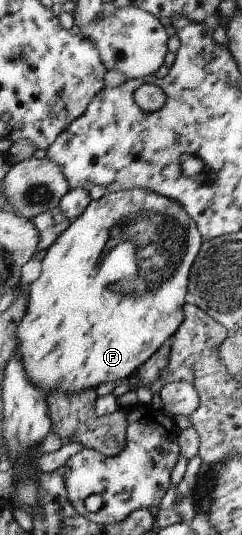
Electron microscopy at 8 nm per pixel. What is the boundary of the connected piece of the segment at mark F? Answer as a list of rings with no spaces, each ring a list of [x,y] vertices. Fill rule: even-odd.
[[[127,189],[106,193],[98,201],[91,201],[85,212],[77,219],[73,220],[66,231],[63,231],[43,259],[41,266],[43,270],[39,279],[31,283],[27,313],[19,327],[17,327],[17,341],[19,341],[17,355],[25,365],[25,373],[29,375],[29,381],[43,389],[47,394],[53,391],[63,391],[63,393],[77,393],[83,389],[93,389],[99,387],[101,383],[134,378],[140,365],[148,361],[165,341],[172,338],[183,322],[183,305],[185,305],[185,295],[187,295],[187,283],[191,266],[204,245],[203,235],[197,229],[196,223],[187,215],[184,207],[172,198],[164,197],[147,189]]]

